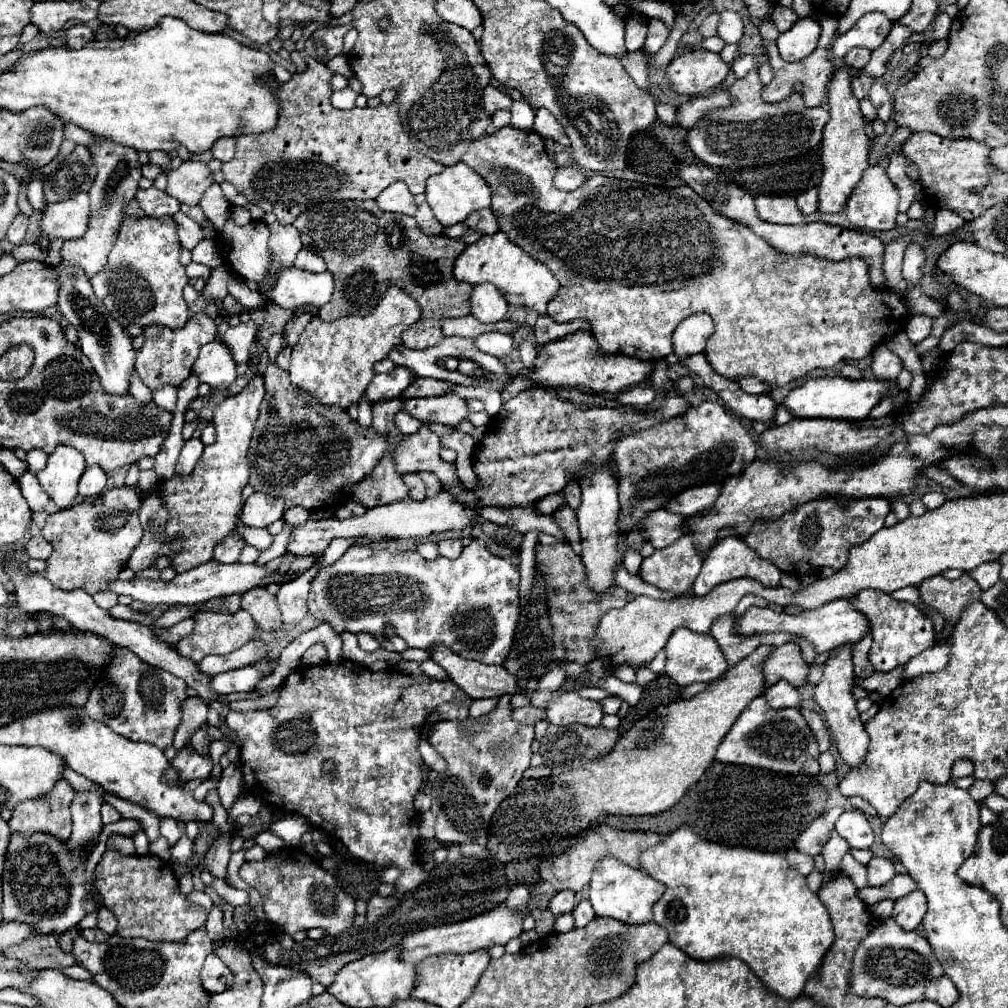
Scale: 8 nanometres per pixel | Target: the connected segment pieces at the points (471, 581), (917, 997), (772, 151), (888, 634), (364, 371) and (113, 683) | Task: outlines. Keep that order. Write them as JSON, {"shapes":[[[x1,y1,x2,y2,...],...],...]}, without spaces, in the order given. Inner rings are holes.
{"shapes":[[[480,540,466,546,456,560,442,556,424,560,418,552,392,552,378,542,354,544,334,564,318,566,308,596,308,608,316,620,330,624,338,634,364,632,386,636,386,626,392,626,410,648,430,650,432,646,442,644,462,658,484,664,502,664,512,648,520,618,518,568,512,560,494,556]],[[886,918,858,946,852,960,850,988,852,994,870,998,878,996,884,998,888,1004,904,1006,910,1002,924,1000,924,986,940,976,944,976,944,970,936,960,928,940,920,932,908,932,898,926,892,918]],[[754,68,728,86,728,94,732,94,730,106,704,114,704,118,688,130,686,144,700,162,712,168,762,166,802,154,820,144,824,124,830,118,826,108,806,108,798,94,792,94,778,104,766,104,760,98,760,90,762,82]],[[862,590,850,598,850,604,856,610,864,612,870,620,874,642,868,652,868,658,870,658,870,664,874,666,874,670,878,670,878,672,890,672,896,666,906,664,910,658,914,658,916,654,920,654,922,650,930,648,936,642,932,620,926,618,920,612,920,608,916,608,910,602,896,600,890,594,884,594,878,590]],[[390,286,386,290,384,298,380,300,380,304,376,306,376,310,364,318,362,316,348,316,348,318,340,318,334,322,324,322,318,316,314,316,312,322,302,332,298,344,294,346,294,352,292,352,292,360,290,360,292,384,308,390,312,396,316,396,326,406,336,404,340,408,348,408,352,402,360,400,366,386,370,384,370,380,374,376,374,372,372,372,374,362,386,358,390,348,400,344,400,334,410,324,414,324,418,318,420,318,418,302,414,302,414,298,410,294,404,294,404,290,400,290,400,286]],[[116,646,104,676,90,690,84,708,92,720,110,726,116,734,166,750,172,746,176,728,182,720,182,702,188,698,186,688,184,680,142,662,128,648]]]}

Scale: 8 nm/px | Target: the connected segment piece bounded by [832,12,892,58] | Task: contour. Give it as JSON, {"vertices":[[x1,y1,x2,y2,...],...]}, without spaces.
{"vertices":[[880,12,866,14,866,16,862,16,858,20,858,24,852,30,840,34,834,40,832,54,836,58,844,58,844,54,850,48,854,48,854,46,862,46,862,48,874,50,874,48,878,48,884,42,884,38,890,32,890,26,892,26,892,22,884,14,880,14]]}

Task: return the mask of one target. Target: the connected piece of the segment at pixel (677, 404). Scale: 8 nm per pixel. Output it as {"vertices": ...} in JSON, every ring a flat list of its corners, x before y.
{"vertices":[[530,388,514,396,510,402,502,404,498,416,494,416,488,426,482,442,476,446,476,460,474,460,474,472,482,484,480,490,474,490,482,504,486,506,526,506,534,504,536,500,562,492,570,478,578,478,578,470,584,462,600,464,612,456,614,442,620,434,626,434,628,430,642,430,650,428,658,422,666,422,674,416,682,416,688,408,688,400,684,396,668,396,658,410,642,412,642,410,612,410,612,408,582,408,574,406,570,402,560,400,554,392,544,388]]}

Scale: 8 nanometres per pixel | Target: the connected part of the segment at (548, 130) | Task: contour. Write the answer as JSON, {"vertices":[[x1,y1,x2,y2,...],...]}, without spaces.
{"vertices":[[538,110,536,112,536,120,534,120,534,130,544,136,544,138,552,138,562,146,570,146,568,136,564,134,562,124,548,112,548,110]]}

